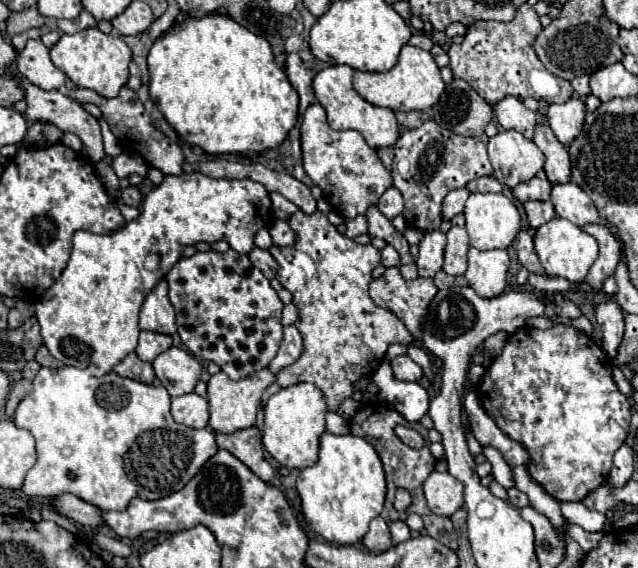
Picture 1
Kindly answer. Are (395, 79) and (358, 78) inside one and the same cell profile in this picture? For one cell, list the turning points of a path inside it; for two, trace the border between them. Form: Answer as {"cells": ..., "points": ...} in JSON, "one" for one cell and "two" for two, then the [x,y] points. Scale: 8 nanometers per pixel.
{"cells":"one","points":[[376,78]]}

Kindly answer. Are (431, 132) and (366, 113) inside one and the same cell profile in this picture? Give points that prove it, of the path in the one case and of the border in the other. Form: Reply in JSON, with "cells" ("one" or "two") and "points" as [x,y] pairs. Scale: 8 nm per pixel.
{"cells":"two","points":[[394,148],[397,139],[399,139],[400,137],[401,129]]}

